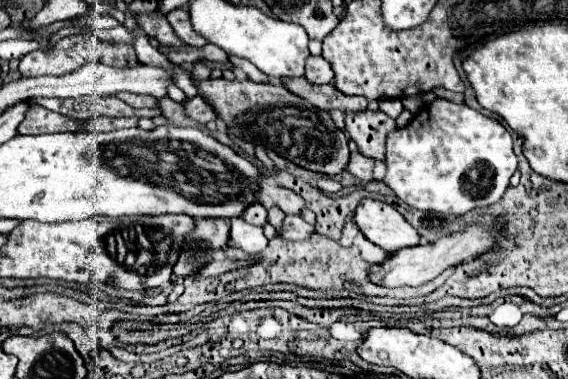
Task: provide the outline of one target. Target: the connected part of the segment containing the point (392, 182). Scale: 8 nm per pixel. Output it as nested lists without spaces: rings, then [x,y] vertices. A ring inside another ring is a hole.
[[[444,98],[426,104],[406,128],[388,134],[384,164],[384,184],[402,202],[418,210],[456,216],[476,206],[498,202],[508,188],[510,176],[518,168],[512,136],[496,118]],[[480,184],[484,184],[486,190],[482,190]],[[472,192],[476,192],[476,196]]]

